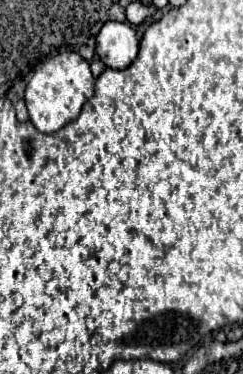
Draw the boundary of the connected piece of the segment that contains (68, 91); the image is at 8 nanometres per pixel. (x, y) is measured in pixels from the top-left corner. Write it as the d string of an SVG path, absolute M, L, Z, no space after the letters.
M61 52L47 58L33 74L25 88L25 102L29 110L29 118L35 128L43 134L53 134L61 130L65 124L75 120L83 108L83 104L93 96L95 78L91 74L89 62L83 60L77 52Z

